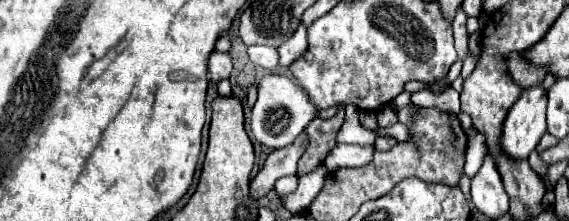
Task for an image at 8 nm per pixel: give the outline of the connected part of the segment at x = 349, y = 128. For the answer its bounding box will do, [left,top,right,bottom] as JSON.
[336,106,376,144]

